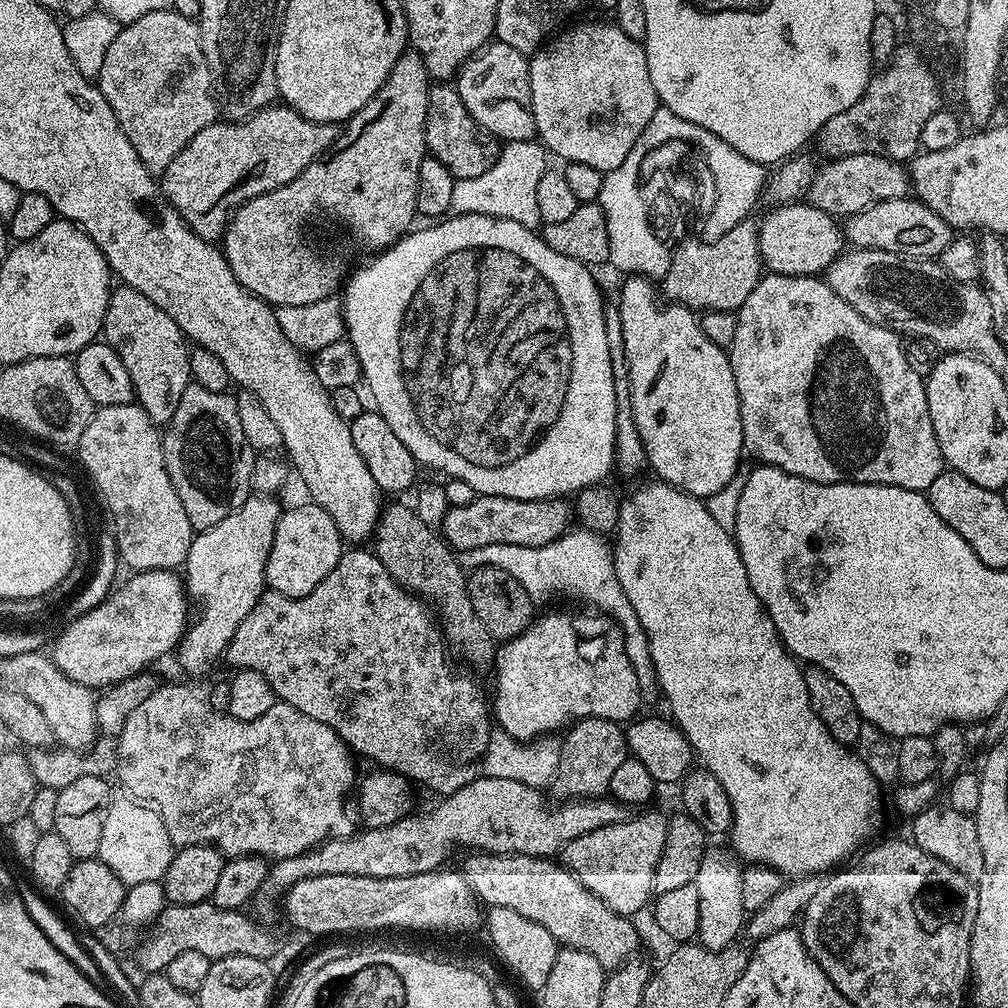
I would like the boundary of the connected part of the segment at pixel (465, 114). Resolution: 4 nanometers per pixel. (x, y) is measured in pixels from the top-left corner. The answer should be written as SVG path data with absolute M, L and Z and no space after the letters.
M436 82L428 90L428 113L424 123L424 147L427 155L433 156L456 180L478 178L478 174L486 174L490 166L500 157L501 141L495 139L489 132L485 132L472 115L466 110L462 98L457 94L455 87L444 82Z

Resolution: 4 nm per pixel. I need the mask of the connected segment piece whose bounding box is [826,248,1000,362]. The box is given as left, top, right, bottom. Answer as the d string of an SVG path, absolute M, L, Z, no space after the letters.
M852 248L841 251L827 268L826 279L842 302L850 302L858 314L897 334L929 340L945 353L971 352L989 362L995 361L1000 352L988 293L979 283L963 284L950 279L935 259L914 260L882 250Z

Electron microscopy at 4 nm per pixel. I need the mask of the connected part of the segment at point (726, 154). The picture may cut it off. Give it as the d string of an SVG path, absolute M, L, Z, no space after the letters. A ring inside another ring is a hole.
M657 107L654 118L650 118L650 126L646 126L638 142L634 142L634 150L626 154L626 162L603 173L601 179L604 181L600 184L598 203L606 218L606 234L610 238L608 264L611 267L616 267L623 274L639 274L653 282L659 281L666 270L670 270L671 255L660 249L656 236L651 234L651 226L644 221L645 185L657 174L668 178L679 173L690 163L689 158L692 157L688 156L701 156L710 177L712 209L695 221L695 235L699 239L705 242L717 240L726 234L726 230L753 215L752 207L759 202L760 196L762 200L766 188L765 165L738 154L738 150L722 142L722 138L710 134L710 130L702 130L702 126L686 122L686 118L678 118L678 114L669 108ZM640 184L644 184L644 188Z

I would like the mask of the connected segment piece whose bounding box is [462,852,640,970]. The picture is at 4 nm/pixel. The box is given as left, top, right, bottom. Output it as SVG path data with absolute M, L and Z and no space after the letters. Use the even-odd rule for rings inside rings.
M472 852L464 860L462 874L481 905L506 906L538 922L554 934L556 943L590 954L605 968L620 967L640 944L633 921L607 908L563 863L539 856L499 856L493 852ZM557 862L557 864L555 864Z

